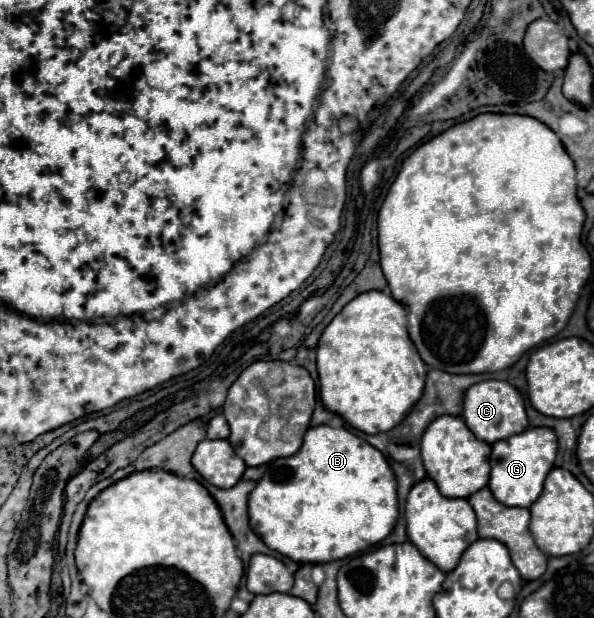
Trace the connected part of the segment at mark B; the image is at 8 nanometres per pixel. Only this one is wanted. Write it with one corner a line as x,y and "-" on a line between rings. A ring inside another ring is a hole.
314,426
306,430
300,450
288,458
268,464
264,476
248,496
250,528
270,550
288,556
298,564
326,564
364,552
380,544
398,520
396,478
380,450
346,428

